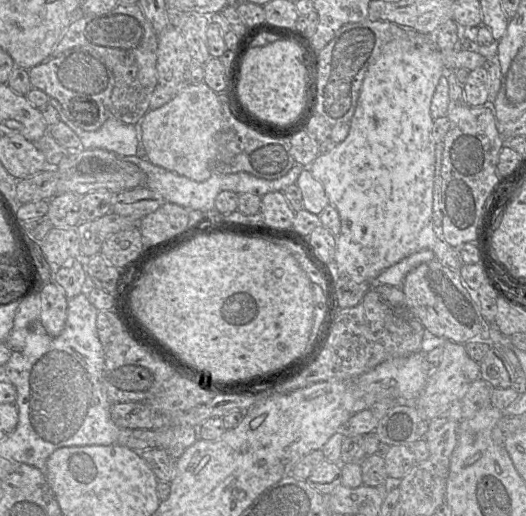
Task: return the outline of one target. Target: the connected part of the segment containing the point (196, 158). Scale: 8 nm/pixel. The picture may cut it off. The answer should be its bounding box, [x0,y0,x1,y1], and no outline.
[140,82,222,182]

